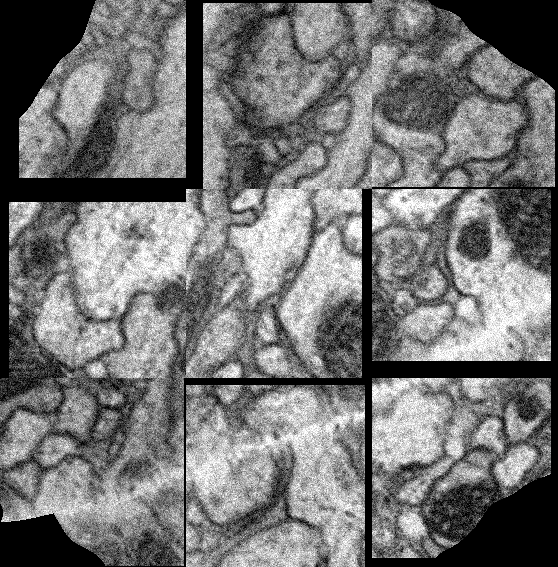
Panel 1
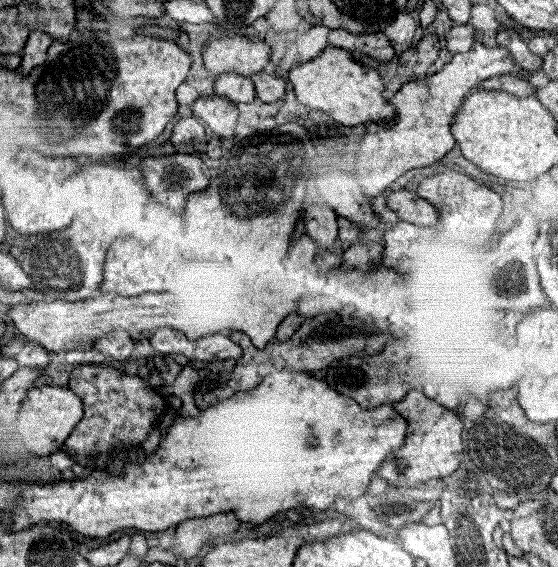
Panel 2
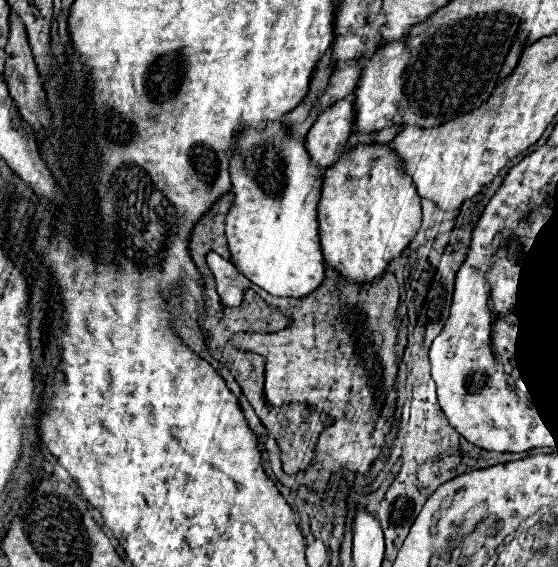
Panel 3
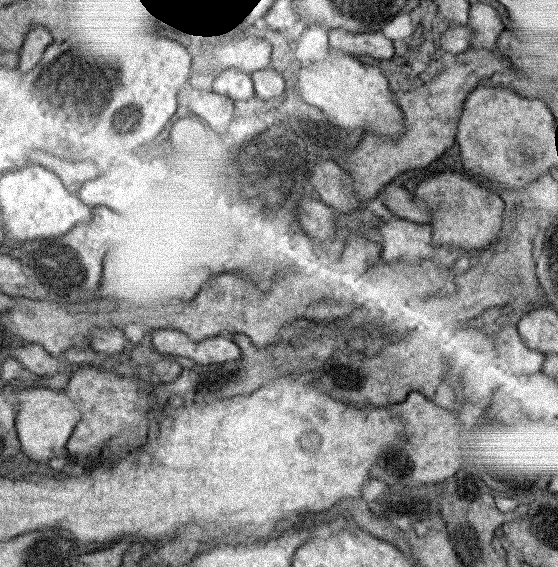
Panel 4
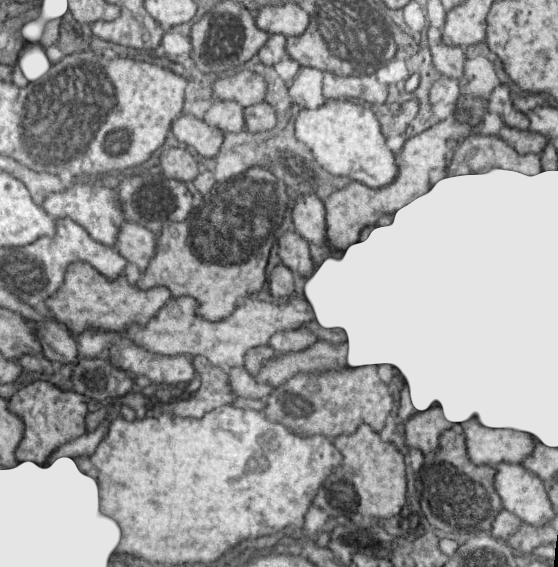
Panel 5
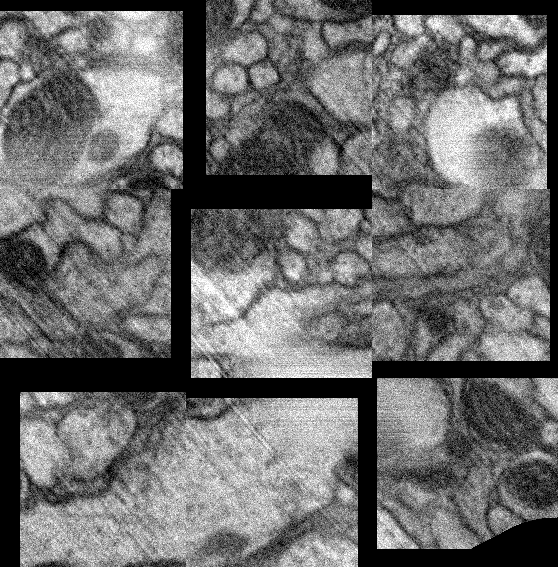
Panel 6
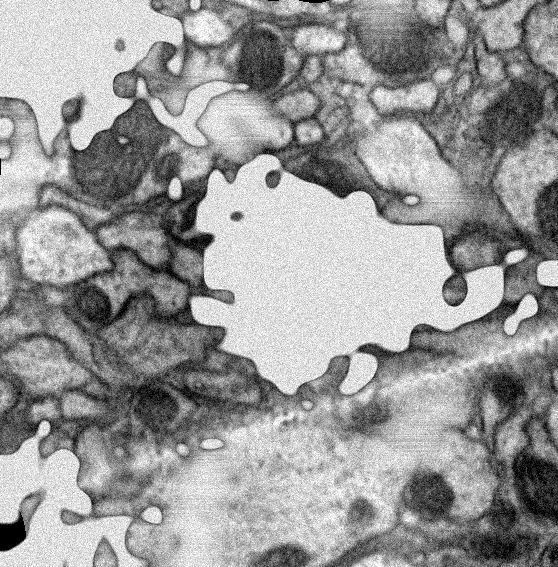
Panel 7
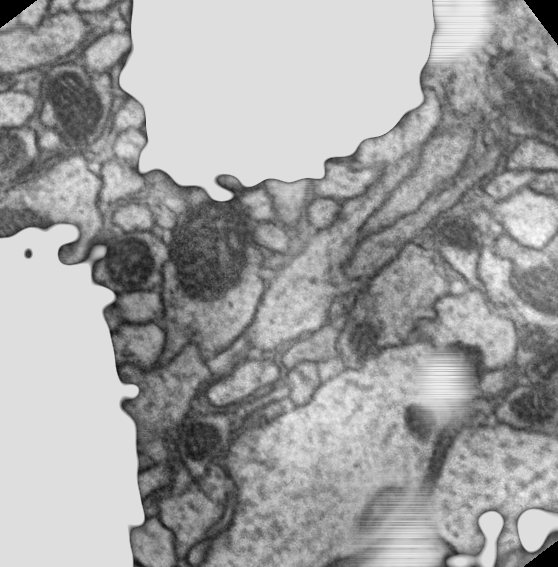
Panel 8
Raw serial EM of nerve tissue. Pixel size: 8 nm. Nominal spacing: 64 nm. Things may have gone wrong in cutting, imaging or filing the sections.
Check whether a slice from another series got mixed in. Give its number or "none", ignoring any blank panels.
3

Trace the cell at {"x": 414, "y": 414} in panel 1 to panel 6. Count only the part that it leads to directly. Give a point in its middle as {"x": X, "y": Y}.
{"x": 353, "y": 86}

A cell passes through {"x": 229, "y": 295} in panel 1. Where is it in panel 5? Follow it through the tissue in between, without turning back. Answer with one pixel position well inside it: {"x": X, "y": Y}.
{"x": 301, "y": 341}

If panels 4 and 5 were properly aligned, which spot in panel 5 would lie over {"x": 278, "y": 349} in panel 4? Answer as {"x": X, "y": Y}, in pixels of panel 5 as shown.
{"x": 233, "y": 373}

